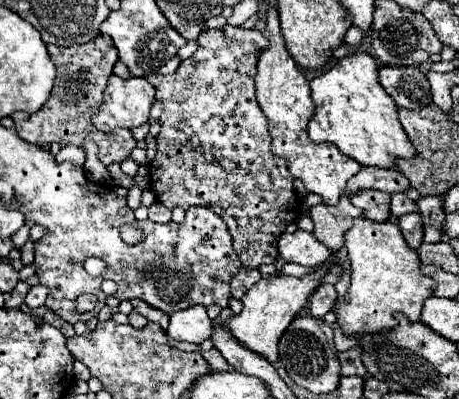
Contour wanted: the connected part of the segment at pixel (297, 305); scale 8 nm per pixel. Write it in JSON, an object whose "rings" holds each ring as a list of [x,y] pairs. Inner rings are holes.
{"rings":[[[331,255],[331,259],[319,267],[313,273],[307,273],[303,277],[289,277],[289,275],[269,275],[263,277],[259,283],[255,283],[247,295],[243,295],[241,303],[243,303],[243,311],[239,315],[233,315],[231,321],[227,321],[227,329],[235,333],[235,337],[249,349],[255,349],[255,353],[263,355],[265,359],[269,359],[271,363],[275,363],[277,357],[277,343],[283,335],[283,331],[289,327],[289,323],[301,315],[305,311],[305,307],[309,305],[309,297],[315,293],[315,289],[323,283],[323,277],[327,275],[327,271],[337,265],[335,255]]]}

